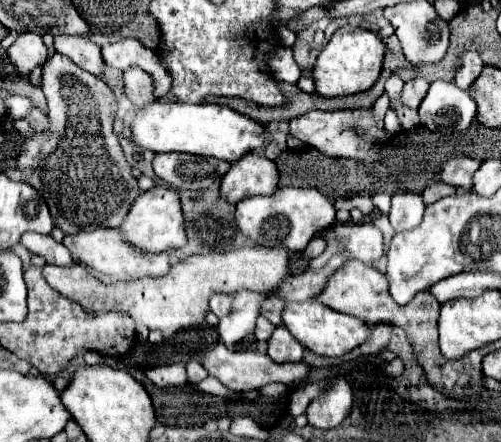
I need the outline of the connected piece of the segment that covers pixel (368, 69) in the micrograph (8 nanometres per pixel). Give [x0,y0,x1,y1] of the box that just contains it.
[313,25,385,97]

